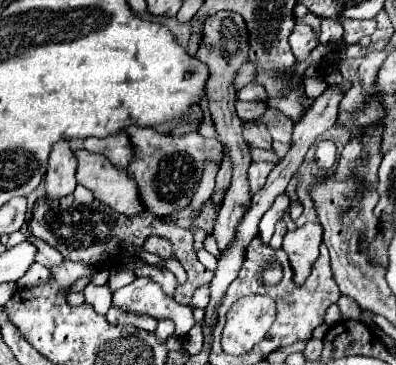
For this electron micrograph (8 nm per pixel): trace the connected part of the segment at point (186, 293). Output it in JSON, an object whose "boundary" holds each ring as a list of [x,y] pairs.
{"boundary":[[[66,195],[60,199],[52,199],[52,197],[40,197],[34,203],[34,219],[32,219],[32,233],[44,241],[48,241],[54,249],[58,249],[62,253],[64,259],[70,261],[78,261],[78,263],[86,263],[92,267],[120,267],[124,261],[124,253],[128,257],[134,257],[136,249],[142,249],[146,239],[150,235],[158,235],[162,239],[168,239],[172,243],[174,249],[174,257],[182,263],[184,271],[188,273],[188,279],[184,285],[178,285],[174,291],[174,299],[180,305],[190,305],[192,293],[210,283],[214,273],[208,271],[198,259],[196,259],[196,251],[194,251],[194,235],[182,227],[172,227],[168,223],[164,223],[158,215],[152,215],[150,211],[142,211],[136,217],[124,217],[122,213],[110,209],[108,205],[100,203],[100,201],[92,201],[92,203],[78,203],[74,199],[74,195]]]}

